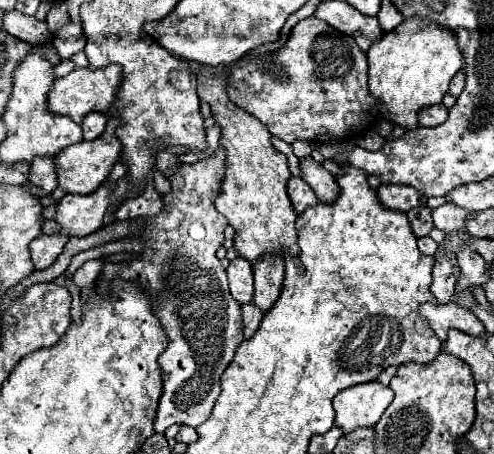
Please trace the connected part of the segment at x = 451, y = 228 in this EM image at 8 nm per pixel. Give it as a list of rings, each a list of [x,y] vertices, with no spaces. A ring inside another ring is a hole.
[[[444,204],[444,206],[438,206],[436,210],[432,210],[434,226],[444,230],[445,237],[456,230],[464,230],[464,220],[468,216],[470,216],[470,212],[466,212],[464,208],[458,208],[454,204]]]

